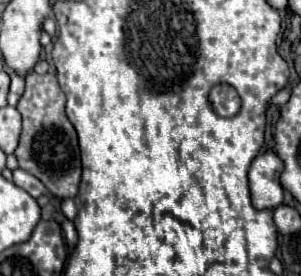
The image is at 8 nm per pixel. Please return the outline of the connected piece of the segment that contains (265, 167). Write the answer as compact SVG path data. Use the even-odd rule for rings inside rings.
M273 150L255 156L249 168L249 188L255 208L277 208L277 204L283 202L283 186L279 182L281 172L283 172L283 160Z

